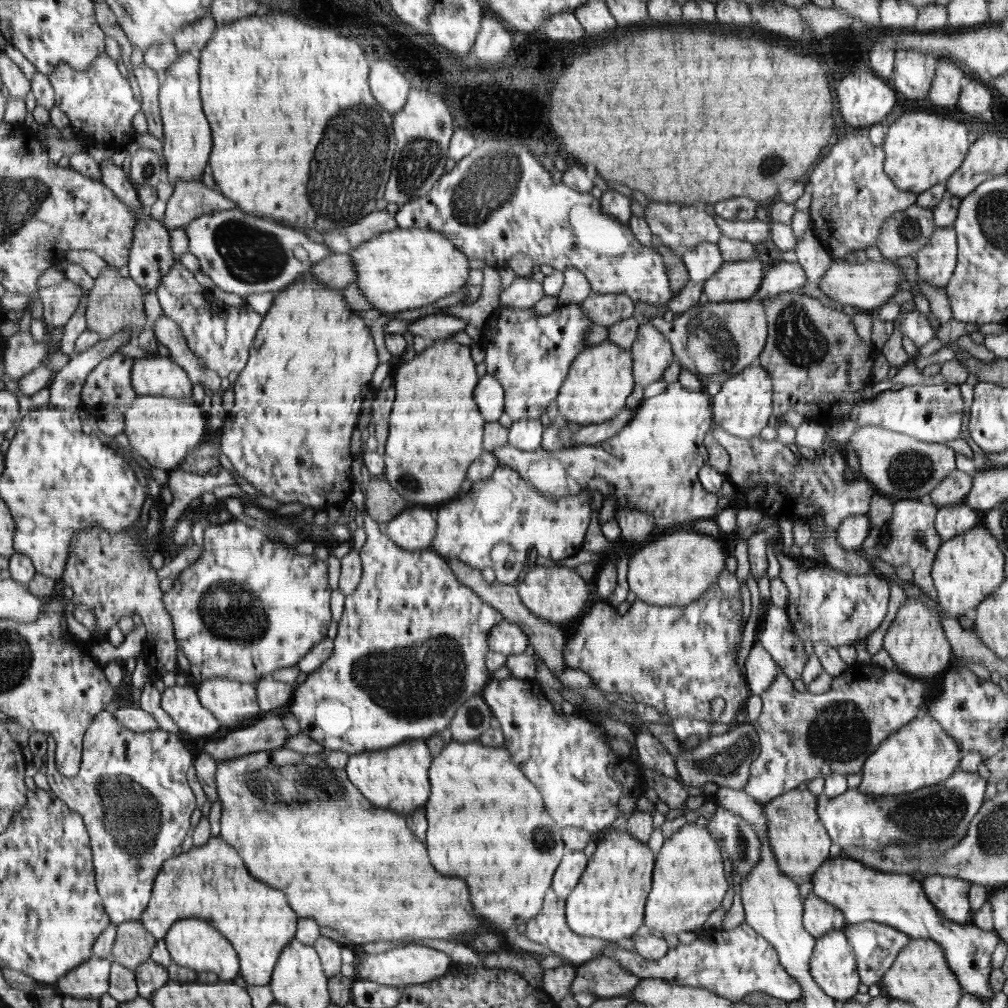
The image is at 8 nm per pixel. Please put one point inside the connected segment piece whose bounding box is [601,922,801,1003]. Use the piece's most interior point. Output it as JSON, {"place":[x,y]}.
{"place":[737,962]}

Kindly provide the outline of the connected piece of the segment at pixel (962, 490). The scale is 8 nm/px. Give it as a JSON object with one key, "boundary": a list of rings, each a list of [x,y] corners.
{"boundary":[[[958,469],[950,474],[931,492],[932,502],[937,508],[950,504],[960,504],[965,502],[967,494],[971,491],[973,478]]]}

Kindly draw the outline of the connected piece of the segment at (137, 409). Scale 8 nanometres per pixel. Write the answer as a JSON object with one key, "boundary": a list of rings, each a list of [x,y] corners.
{"boundary":[[[137,396],[127,408],[124,434],[128,437],[131,448],[144,456],[152,466],[165,470],[176,469],[176,466],[194,450],[206,434],[204,414],[192,398],[174,398],[157,396]]]}

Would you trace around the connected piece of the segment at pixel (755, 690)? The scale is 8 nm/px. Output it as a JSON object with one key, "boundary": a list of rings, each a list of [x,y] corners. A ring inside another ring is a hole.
{"boundary":[[[760,644],[753,646],[745,661],[745,679],[751,694],[761,695],[776,679],[777,664],[771,654]]]}

